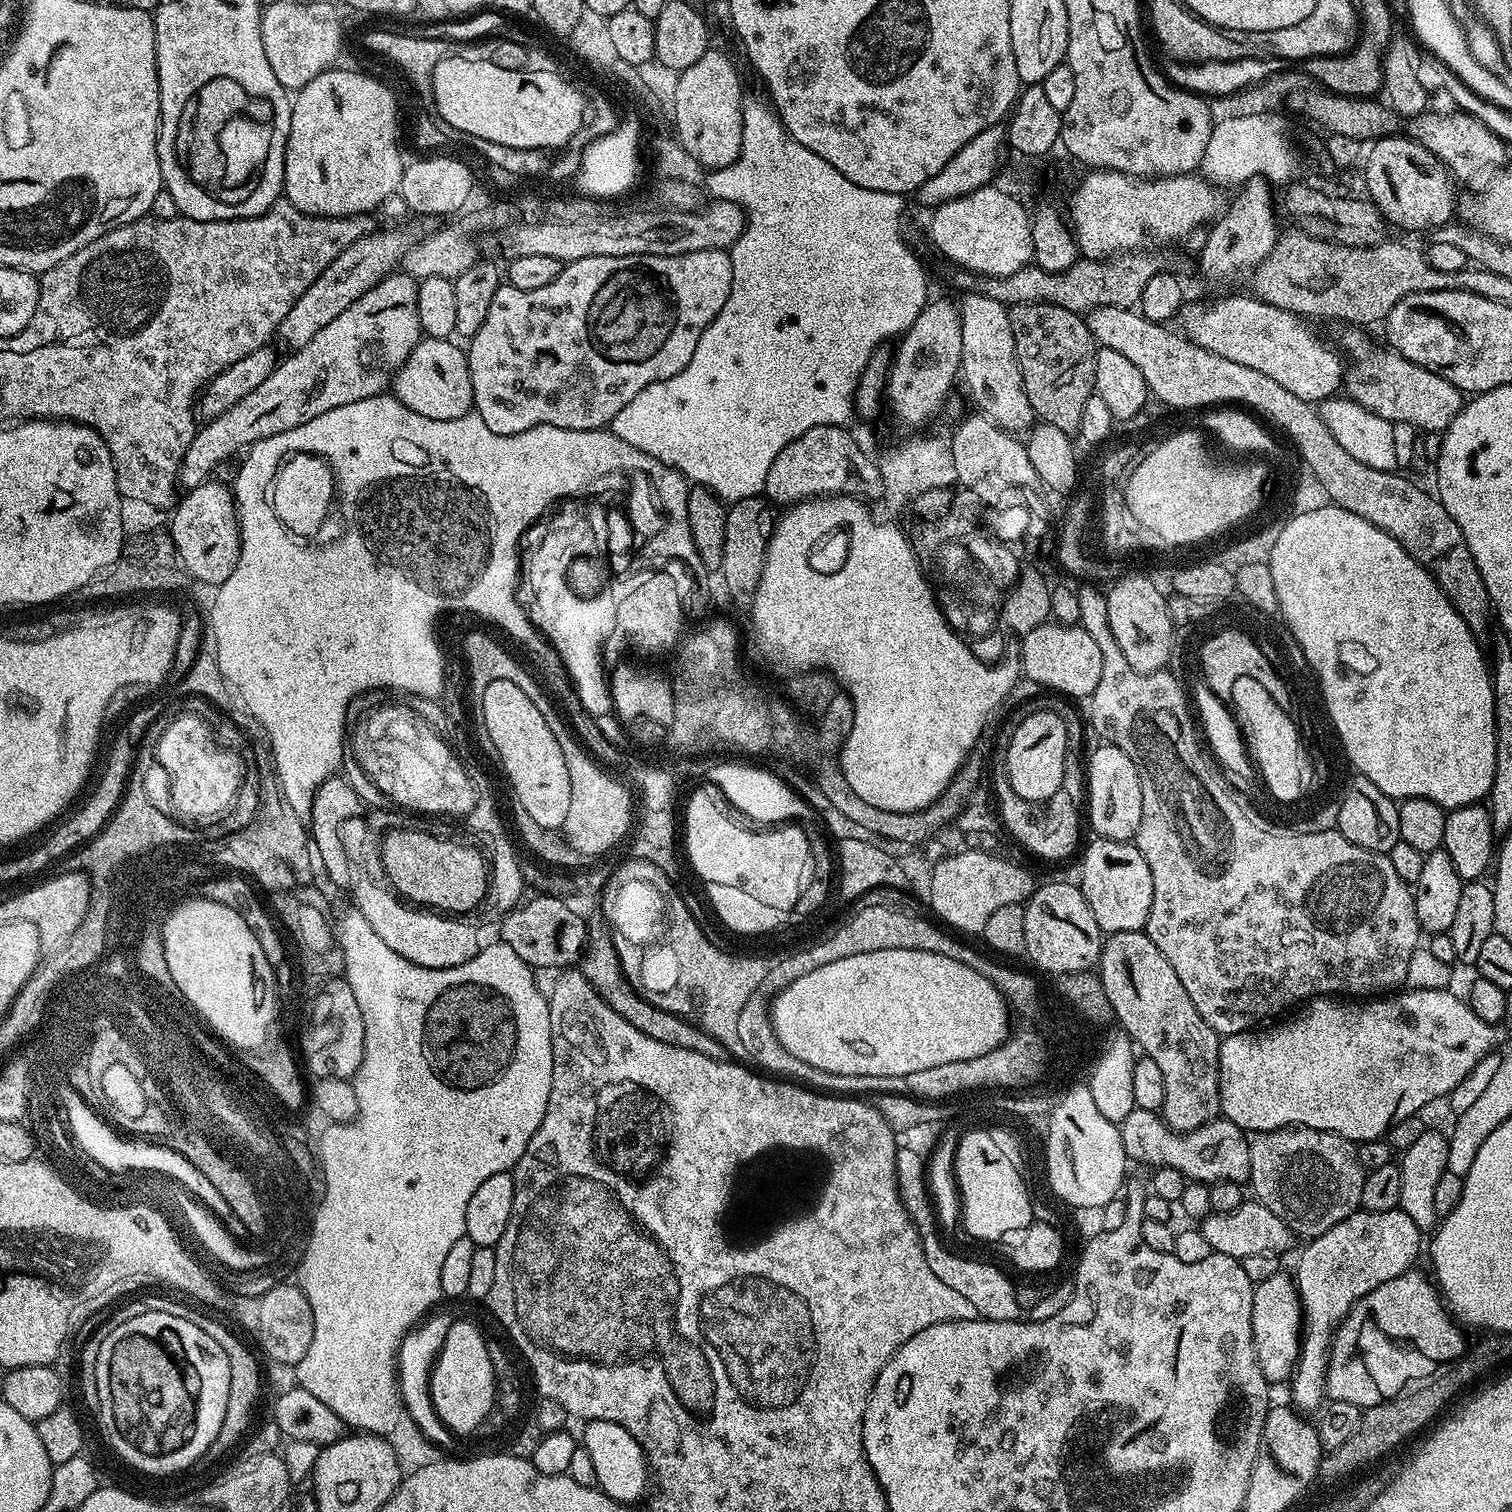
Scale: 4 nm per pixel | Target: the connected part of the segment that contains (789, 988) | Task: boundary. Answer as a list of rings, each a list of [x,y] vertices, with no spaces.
[[[874,950],[866,954],[850,954],[850,958],[838,958],[838,962],[818,966],[818,970],[810,970],[810,974],[794,978],[794,982],[784,985],[775,995],[776,997],[770,1000],[770,1019],[778,1042],[790,1054],[794,1054],[794,1058],[802,1058],[802,1062],[825,1071],[826,1074],[909,1076],[914,1071],[928,1070],[948,1062],[962,1062],[964,1059],[989,1054],[1007,1041],[1010,1033],[1008,1003],[1004,1001],[998,987],[990,982],[990,978],[982,978],[978,970],[970,970],[970,966],[954,962],[954,958],[945,958],[943,954],[926,954],[926,950]]]

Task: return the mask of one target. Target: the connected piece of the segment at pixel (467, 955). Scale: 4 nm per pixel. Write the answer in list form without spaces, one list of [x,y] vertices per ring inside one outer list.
[[[379,871],[376,872],[361,874],[361,882],[372,884],[372,888],[376,892],[358,893],[355,907],[364,915],[366,922],[370,922],[370,926],[374,926],[374,932],[378,934],[378,938],[382,938],[382,942],[386,942],[386,946],[390,946],[390,950],[394,950],[394,954],[402,954],[402,958],[423,968],[462,966],[462,962],[470,962],[470,958],[479,954],[482,940],[476,937],[476,932],[470,925],[460,921],[463,919],[445,918],[443,915],[433,914],[428,910],[417,910],[415,907],[401,902],[389,891],[388,880]]]

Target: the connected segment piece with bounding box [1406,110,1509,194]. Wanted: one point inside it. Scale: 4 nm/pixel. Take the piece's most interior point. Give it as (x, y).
(1472, 153)

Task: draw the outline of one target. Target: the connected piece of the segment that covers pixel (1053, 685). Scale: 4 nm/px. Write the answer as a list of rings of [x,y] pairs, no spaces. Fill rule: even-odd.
[[[1045,622],[1025,634],[1019,643],[1023,675],[1041,684],[1044,687],[1041,689],[1051,690],[1065,698],[1088,698],[1094,686],[1098,686],[1098,678],[1102,678],[1102,650],[1098,650],[1094,638],[1090,638],[1082,627]]]

